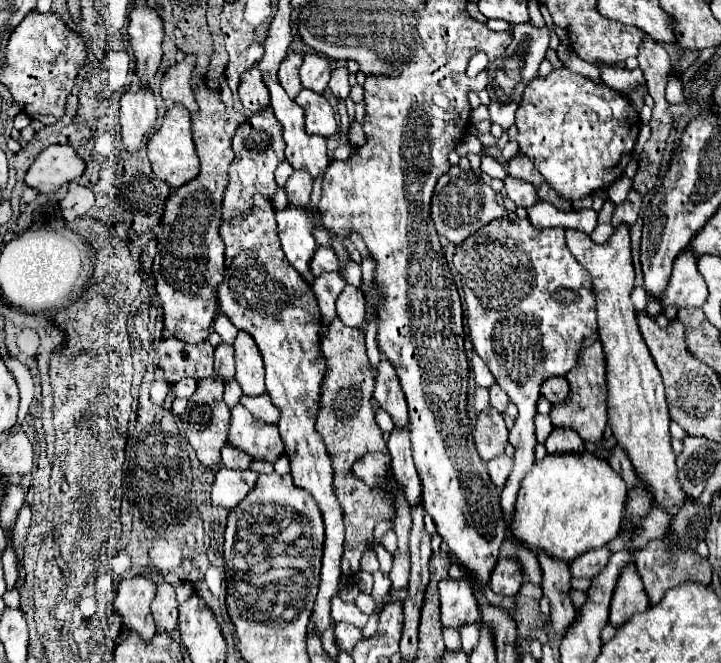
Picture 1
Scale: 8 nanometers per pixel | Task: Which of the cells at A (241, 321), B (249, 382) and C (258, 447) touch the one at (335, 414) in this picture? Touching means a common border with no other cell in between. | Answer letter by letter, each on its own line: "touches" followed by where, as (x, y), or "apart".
A: touches (329, 455)
B: apart
C: apart

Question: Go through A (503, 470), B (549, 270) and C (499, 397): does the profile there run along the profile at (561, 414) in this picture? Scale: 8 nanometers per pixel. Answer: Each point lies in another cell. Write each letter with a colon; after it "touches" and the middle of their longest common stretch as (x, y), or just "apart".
A: apart
B: touches (575, 363)
C: apart

